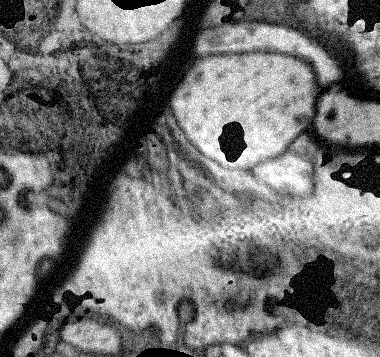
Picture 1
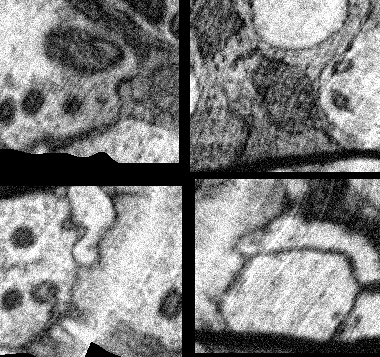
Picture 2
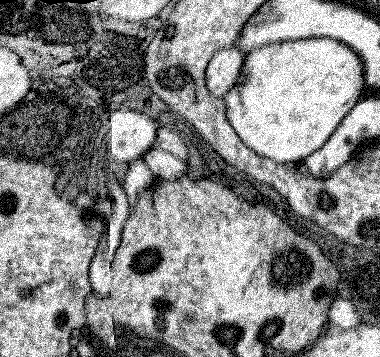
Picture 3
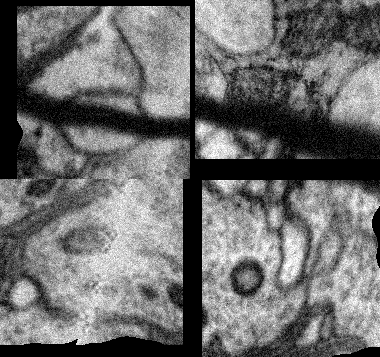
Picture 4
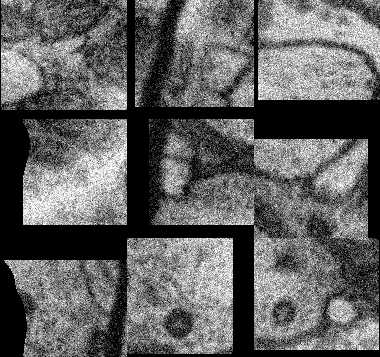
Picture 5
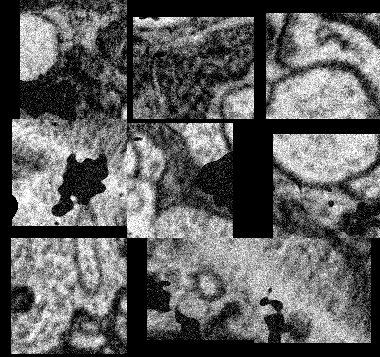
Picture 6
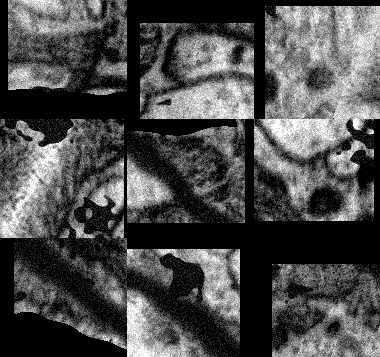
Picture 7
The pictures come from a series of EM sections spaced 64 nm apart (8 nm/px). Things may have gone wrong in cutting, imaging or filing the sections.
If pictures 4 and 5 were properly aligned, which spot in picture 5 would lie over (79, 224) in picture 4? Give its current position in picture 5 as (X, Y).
(293, 243)

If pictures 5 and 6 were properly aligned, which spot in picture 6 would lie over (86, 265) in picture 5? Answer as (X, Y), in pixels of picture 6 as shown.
(79, 253)

